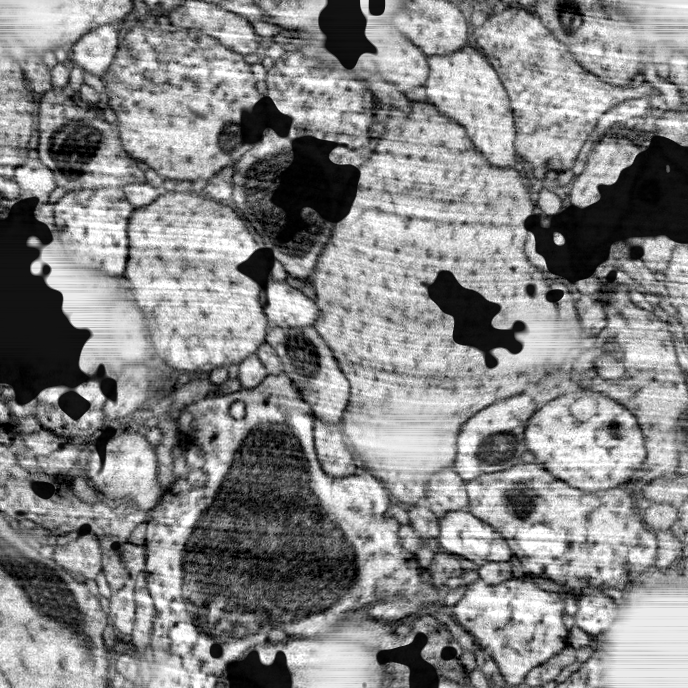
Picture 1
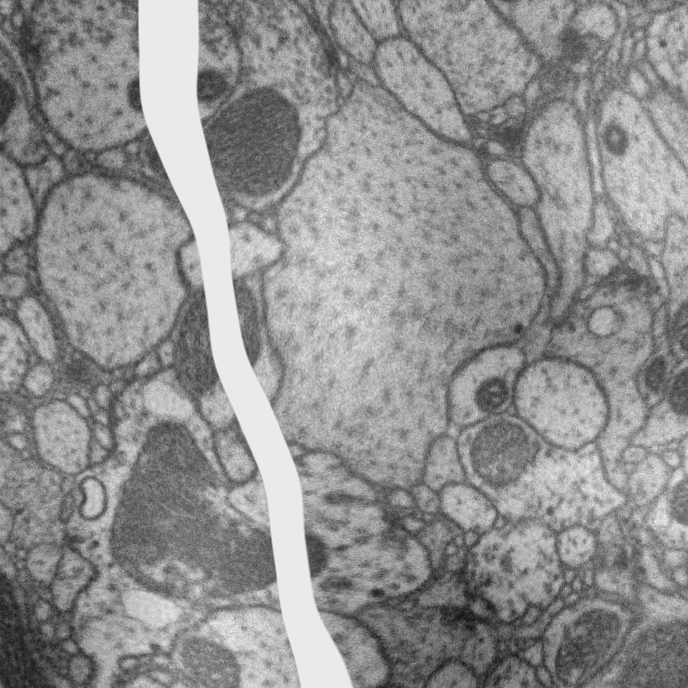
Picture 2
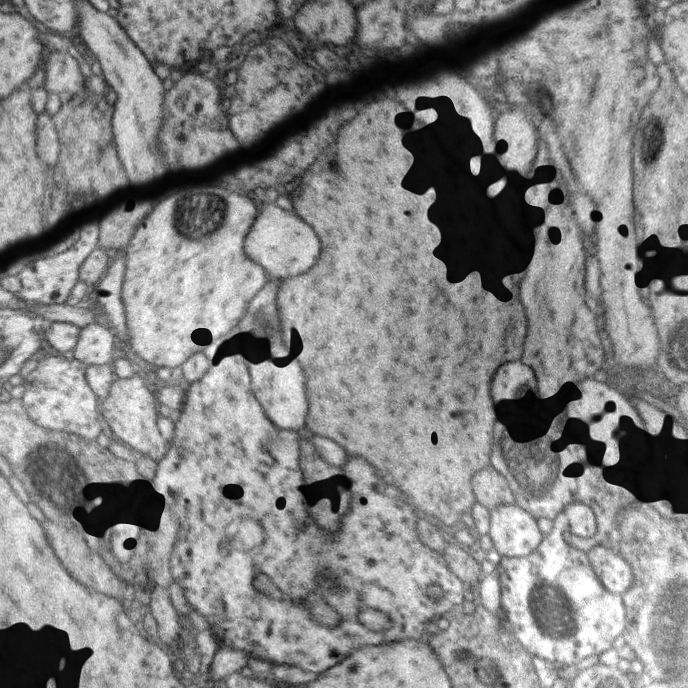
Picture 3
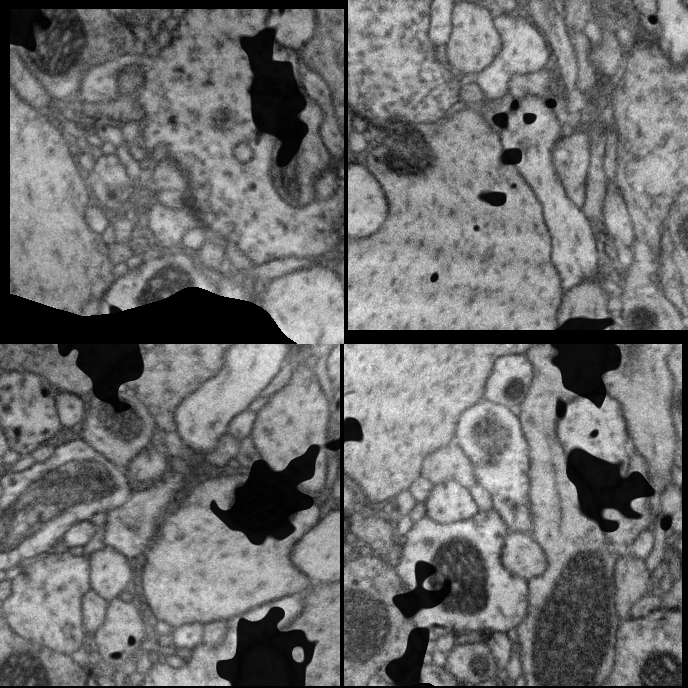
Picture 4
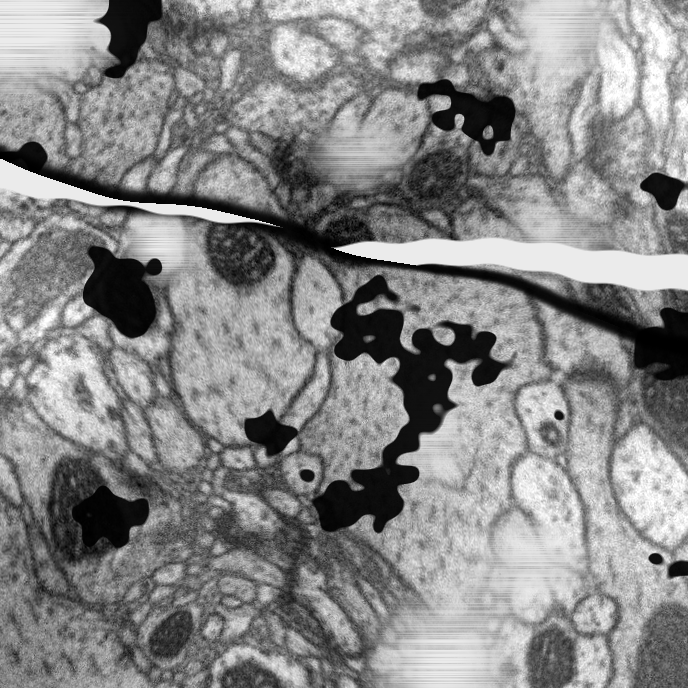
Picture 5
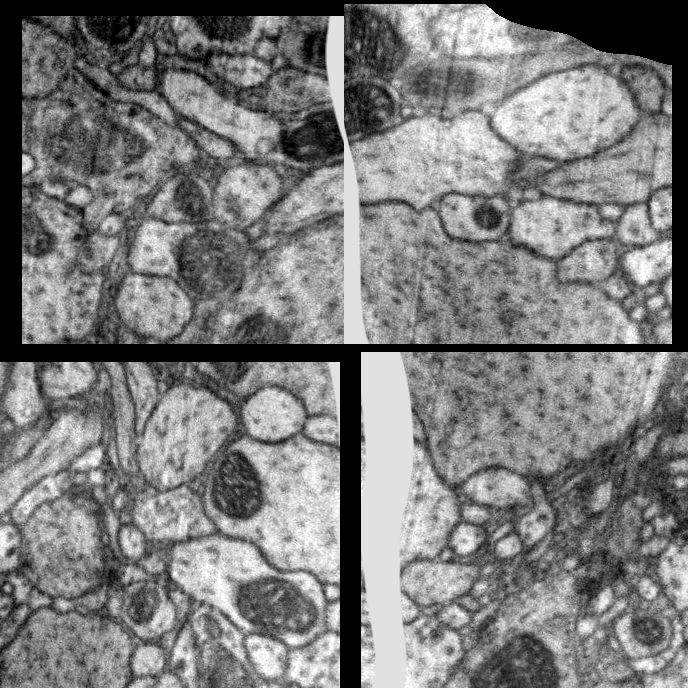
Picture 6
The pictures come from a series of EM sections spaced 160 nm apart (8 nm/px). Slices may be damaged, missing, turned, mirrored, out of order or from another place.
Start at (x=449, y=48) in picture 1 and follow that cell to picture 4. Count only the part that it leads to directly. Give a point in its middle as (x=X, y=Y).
(x=522, y=50)

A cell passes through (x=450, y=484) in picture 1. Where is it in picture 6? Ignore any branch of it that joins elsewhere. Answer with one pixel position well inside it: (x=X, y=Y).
(x=590, y=265)

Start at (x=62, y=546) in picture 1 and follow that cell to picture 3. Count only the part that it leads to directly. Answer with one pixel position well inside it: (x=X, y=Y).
(x=72, y=550)

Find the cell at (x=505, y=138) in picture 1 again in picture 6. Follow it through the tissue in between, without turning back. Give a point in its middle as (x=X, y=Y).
(x=417, y=164)

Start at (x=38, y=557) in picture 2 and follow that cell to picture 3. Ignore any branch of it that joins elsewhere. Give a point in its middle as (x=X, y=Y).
(x=161, y=607)

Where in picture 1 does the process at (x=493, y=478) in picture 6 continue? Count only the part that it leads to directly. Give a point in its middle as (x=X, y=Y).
(x=310, y=364)

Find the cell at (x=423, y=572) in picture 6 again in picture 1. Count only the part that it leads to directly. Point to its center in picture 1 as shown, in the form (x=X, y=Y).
(x=123, y=468)

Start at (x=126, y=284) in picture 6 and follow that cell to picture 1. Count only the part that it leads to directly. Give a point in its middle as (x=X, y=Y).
(x=401, y=62)

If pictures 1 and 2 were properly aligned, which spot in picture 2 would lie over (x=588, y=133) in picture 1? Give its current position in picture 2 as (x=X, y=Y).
(x=523, y=79)

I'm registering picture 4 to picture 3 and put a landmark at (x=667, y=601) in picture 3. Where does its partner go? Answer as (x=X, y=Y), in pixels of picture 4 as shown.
(x=569, y=608)

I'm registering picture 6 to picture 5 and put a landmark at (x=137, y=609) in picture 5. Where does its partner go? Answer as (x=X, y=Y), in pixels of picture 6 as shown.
(x=604, y=656)

